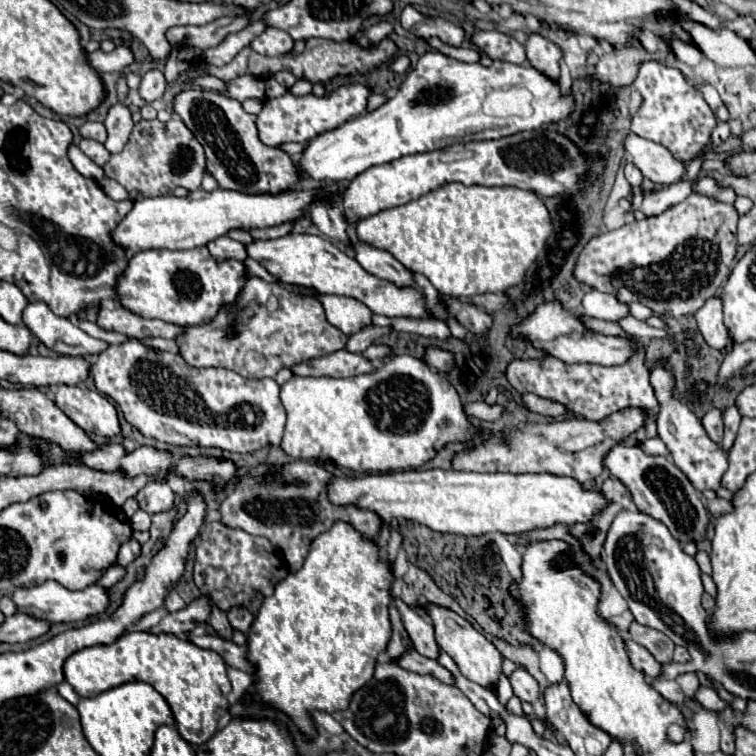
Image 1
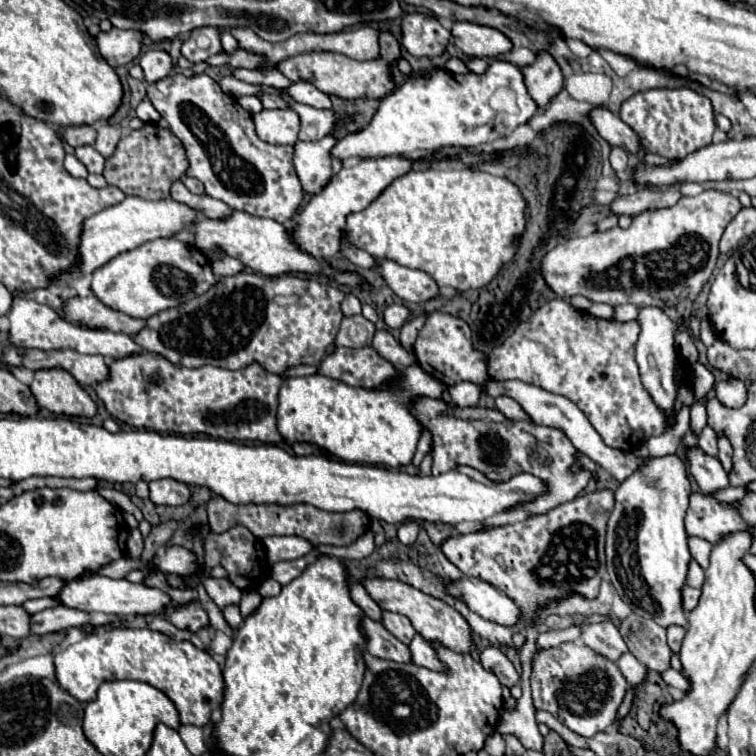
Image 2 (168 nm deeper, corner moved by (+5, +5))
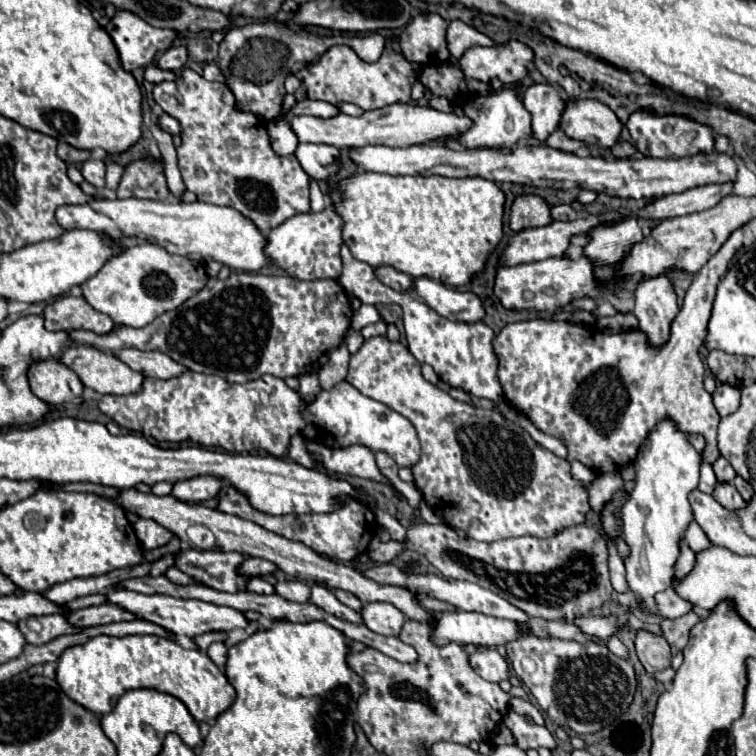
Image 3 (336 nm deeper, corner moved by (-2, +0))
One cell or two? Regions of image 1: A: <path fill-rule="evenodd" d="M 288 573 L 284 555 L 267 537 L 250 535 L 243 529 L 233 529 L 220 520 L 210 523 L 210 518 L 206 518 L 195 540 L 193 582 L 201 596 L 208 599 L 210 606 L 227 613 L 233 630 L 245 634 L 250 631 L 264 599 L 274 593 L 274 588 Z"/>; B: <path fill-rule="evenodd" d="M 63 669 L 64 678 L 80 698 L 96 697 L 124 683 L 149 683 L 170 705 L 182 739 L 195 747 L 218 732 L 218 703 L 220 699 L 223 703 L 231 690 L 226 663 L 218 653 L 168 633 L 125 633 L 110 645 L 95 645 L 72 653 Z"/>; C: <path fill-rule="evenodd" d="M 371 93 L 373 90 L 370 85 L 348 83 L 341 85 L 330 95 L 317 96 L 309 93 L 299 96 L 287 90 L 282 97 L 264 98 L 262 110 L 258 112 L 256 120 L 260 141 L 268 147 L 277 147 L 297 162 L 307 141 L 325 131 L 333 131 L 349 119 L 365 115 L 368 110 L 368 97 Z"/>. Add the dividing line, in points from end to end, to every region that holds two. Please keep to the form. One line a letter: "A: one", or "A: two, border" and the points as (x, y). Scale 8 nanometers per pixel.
A: two, border (227, 614), (233, 606), (244, 606), (254, 616)
B: one
C: two, border (305, 143), (291, 141), (283, 142), (276, 146)

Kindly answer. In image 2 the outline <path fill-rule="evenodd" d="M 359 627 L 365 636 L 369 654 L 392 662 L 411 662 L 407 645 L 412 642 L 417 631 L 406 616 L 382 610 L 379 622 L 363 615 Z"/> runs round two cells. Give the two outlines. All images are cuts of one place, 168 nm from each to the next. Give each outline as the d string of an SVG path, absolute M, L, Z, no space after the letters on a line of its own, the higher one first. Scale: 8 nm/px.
M382 610L381 613L381 624L385 629L400 640L405 645L409 645L412 642L413 636L417 634L417 631L411 625L406 616L391 612L390 610Z
M363 615L363 618L361 618L359 622L359 627L365 636L366 651L369 652L369 654L392 662L411 662L407 645L397 640L397 638L394 638L394 636L382 626L381 621L377 622Z

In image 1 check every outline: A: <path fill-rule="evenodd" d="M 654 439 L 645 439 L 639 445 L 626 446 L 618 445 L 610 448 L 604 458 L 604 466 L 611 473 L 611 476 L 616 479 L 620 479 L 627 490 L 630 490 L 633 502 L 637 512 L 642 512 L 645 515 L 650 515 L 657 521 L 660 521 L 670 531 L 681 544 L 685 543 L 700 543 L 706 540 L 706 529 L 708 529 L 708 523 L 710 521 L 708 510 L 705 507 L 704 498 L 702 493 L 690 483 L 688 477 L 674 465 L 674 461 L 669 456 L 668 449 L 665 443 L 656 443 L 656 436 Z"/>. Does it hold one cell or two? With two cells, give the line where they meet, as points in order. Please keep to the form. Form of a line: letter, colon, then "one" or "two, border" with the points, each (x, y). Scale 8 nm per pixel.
A: two, border (640, 444), (639, 446), (646, 453), (668, 456)

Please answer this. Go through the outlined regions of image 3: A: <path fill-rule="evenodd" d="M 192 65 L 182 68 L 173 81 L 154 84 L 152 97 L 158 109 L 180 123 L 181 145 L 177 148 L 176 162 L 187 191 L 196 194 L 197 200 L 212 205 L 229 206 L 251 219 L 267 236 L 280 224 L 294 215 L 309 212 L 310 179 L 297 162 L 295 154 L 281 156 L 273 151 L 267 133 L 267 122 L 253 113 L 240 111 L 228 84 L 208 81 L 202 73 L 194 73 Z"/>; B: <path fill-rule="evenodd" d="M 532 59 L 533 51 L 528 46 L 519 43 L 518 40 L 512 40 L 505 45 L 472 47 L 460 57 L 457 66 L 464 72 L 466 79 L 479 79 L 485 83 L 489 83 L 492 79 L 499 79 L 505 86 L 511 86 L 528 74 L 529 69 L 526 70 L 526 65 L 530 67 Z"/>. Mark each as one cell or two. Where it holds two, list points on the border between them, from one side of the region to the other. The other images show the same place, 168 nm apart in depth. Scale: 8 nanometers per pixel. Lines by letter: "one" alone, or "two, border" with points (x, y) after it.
A: one
B: one

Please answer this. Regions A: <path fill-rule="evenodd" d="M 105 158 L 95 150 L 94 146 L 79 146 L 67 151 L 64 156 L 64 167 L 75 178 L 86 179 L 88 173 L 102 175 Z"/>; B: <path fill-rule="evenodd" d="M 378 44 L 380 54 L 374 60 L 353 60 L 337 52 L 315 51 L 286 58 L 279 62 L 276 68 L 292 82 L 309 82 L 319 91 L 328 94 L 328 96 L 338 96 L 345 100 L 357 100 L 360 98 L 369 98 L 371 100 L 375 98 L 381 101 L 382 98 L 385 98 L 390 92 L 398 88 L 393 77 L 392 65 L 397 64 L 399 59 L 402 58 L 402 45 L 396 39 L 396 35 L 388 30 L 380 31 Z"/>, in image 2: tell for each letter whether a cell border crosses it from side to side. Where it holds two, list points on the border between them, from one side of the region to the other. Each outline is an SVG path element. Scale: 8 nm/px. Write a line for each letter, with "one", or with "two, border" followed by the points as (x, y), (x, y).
A: two, border (72, 151), (80, 162), (88, 172)
B: one

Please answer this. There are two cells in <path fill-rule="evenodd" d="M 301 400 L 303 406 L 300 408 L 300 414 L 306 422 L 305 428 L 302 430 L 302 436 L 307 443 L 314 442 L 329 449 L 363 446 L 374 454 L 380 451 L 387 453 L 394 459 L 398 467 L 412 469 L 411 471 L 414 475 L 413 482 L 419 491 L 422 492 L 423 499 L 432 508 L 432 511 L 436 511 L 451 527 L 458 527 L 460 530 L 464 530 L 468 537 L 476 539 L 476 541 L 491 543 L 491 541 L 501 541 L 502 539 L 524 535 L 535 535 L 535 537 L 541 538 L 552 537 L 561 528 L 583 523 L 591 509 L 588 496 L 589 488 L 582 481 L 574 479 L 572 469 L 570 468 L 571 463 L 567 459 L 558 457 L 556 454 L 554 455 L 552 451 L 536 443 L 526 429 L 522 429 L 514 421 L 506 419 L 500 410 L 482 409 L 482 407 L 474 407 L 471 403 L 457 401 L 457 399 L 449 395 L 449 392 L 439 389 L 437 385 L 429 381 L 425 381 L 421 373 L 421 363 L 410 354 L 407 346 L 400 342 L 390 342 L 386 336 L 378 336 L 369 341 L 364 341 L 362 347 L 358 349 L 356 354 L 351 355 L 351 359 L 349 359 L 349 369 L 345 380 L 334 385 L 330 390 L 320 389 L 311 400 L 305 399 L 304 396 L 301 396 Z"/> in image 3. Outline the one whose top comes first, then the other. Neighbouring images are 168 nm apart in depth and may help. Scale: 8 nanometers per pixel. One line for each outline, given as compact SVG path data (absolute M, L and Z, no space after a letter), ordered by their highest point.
M386 336L364 341L349 359L345 380L361 395L390 407L412 422L421 446L420 460L411 467L413 482L432 511L436 511L451 527L464 530L471 539L491 543L524 535L546 538L554 536L561 528L586 520L591 509L589 488L582 481L574 479L571 463L567 459L554 455L536 443L526 429L506 419L500 410L482 409L471 403L457 401L449 392L425 381L421 363L402 343L390 342Z
M342 380L330 390L320 389L311 400L304 396L301 400L300 414L306 422L302 436L307 443L314 442L329 449L363 446L374 454L383 451L394 459L398 467L408 469L420 460L420 441L412 422L390 407L361 395L348 381Z

